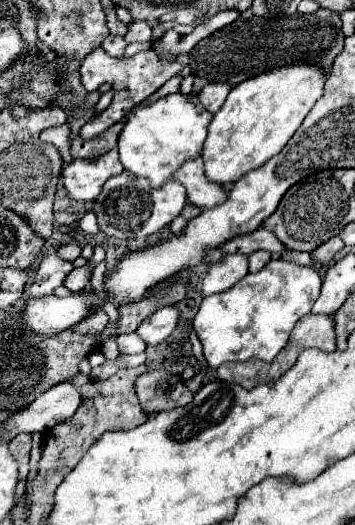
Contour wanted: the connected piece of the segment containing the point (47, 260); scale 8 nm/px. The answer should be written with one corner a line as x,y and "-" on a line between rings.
54,251
46,253
36,269
36,279
32,287
27,292
23,292
21,299
30,297
40,297
40,295
50,295
54,293
56,287
60,287
66,279
66,275
72,271
72,263
60,259

